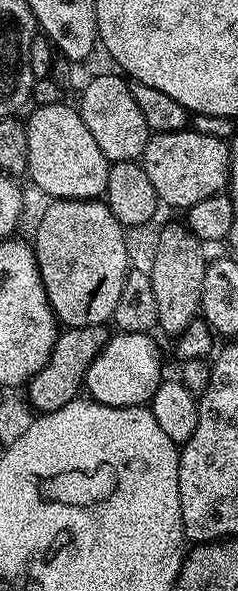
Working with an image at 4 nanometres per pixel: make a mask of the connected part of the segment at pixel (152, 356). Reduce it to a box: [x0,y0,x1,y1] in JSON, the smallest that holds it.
[84,332,161,407]

